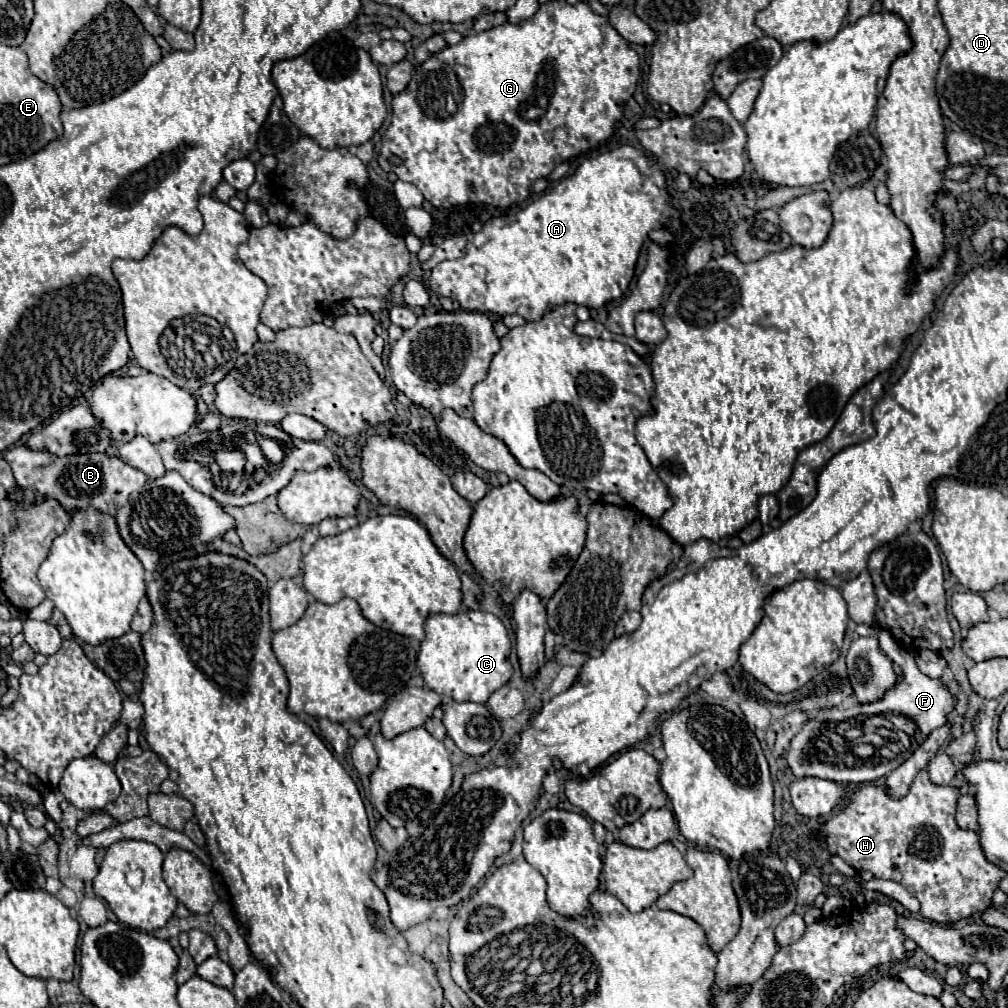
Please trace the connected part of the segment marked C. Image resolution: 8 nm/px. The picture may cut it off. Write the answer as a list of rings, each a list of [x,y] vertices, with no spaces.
[[[458,611],[456,615],[438,613],[426,621],[426,639],[420,645],[418,667],[426,685],[454,701],[486,703],[488,697],[506,685],[514,673],[510,663],[512,643],[502,621],[484,611]]]

